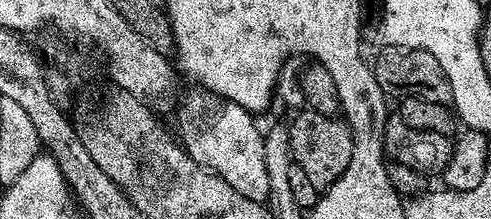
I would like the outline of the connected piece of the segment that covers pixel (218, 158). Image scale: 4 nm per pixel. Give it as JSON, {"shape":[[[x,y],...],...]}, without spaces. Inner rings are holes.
{"shape":[[[192,89],[176,111],[175,134],[194,161],[213,171],[230,189],[238,189],[242,197],[264,203],[268,198],[270,177],[266,177],[264,135],[256,128],[253,112],[203,89]]]}

